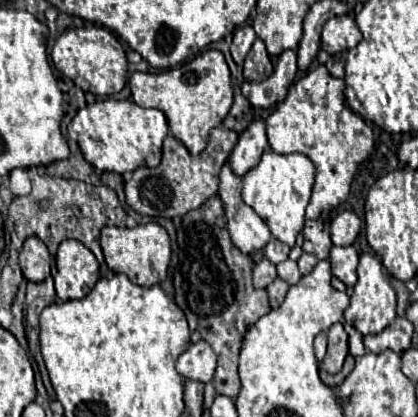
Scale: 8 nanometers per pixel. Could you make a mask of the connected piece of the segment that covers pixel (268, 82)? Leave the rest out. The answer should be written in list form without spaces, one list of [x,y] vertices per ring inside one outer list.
[[[285,51],[279,55],[275,71],[265,81],[261,83],[245,81],[241,85],[241,91],[255,109],[271,109],[285,99],[285,93],[289,85],[295,81],[295,77],[297,77],[297,55],[295,51]]]

